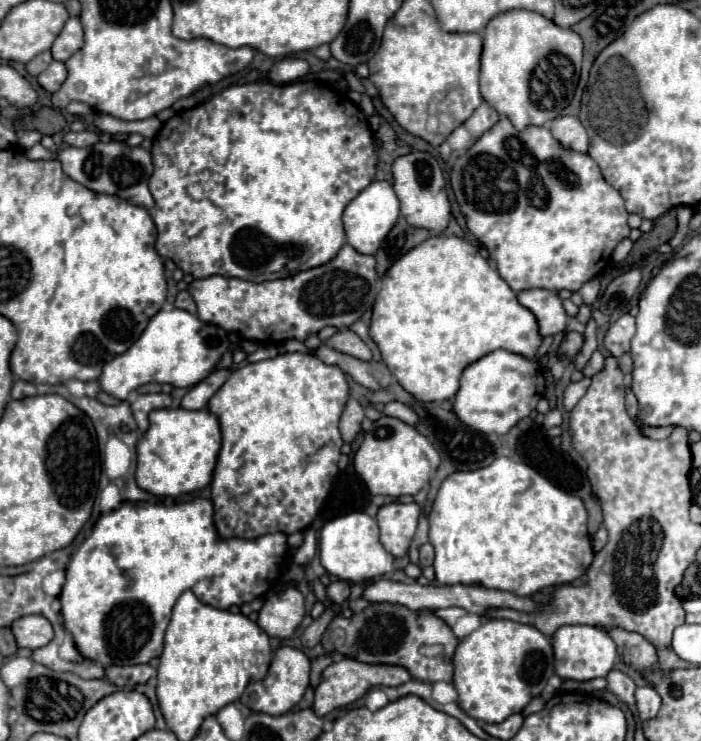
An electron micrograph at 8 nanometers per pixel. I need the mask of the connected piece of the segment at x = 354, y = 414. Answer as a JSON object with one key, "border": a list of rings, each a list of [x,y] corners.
{"border":[[[350,398],[344,412],[342,412],[342,418],[340,418],[340,434],[342,434],[344,442],[350,444],[356,438],[356,434],[360,432],[362,420],[364,420],[362,406],[354,398]]]}

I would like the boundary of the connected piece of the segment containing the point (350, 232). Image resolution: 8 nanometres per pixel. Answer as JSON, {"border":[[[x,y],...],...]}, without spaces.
{"border":[[[374,180],[344,210],[344,230],[348,244],[356,248],[360,254],[376,254],[376,250],[380,248],[392,226],[396,226],[398,216],[400,216],[400,206],[392,190],[392,184],[384,180]]]}

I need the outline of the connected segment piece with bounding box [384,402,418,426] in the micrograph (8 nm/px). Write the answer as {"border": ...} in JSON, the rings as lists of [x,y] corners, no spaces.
{"border":[[[388,402],[384,406],[384,414],[386,416],[392,416],[392,418],[400,418],[402,422],[412,424],[412,426],[418,422],[418,416],[408,406],[404,406],[402,402]]]}

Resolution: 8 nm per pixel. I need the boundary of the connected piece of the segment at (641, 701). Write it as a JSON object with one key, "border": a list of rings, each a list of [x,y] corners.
{"border":[[[640,686],[640,688],[636,688],[634,696],[636,696],[636,706],[638,706],[638,712],[640,712],[640,720],[650,720],[658,714],[662,698],[656,694],[654,688]]]}

